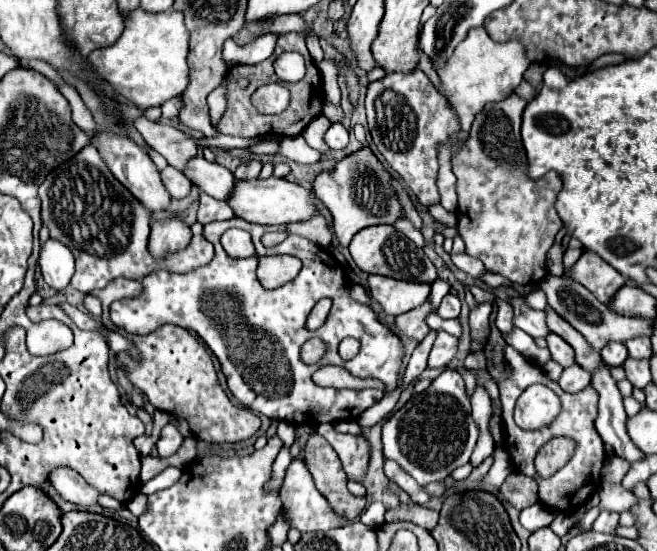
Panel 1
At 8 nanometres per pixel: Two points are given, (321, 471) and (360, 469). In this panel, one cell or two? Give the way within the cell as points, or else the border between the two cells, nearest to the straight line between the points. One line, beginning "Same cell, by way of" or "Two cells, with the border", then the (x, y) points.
Two cells, with the border (316, 432), (332, 445), (336, 454), (340, 457), (344, 472), (346, 472), (349, 479)

